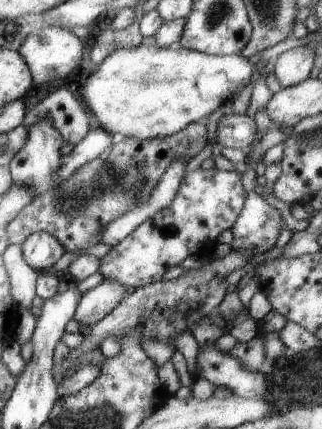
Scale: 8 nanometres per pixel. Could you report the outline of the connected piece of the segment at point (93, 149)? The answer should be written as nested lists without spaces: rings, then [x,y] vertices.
[[[95,123],[91,126],[85,137],[78,141],[67,155],[61,156],[61,167],[57,175],[61,179],[68,178],[77,167],[85,165],[87,161],[99,157],[103,150],[111,145],[113,133],[98,127]]]

